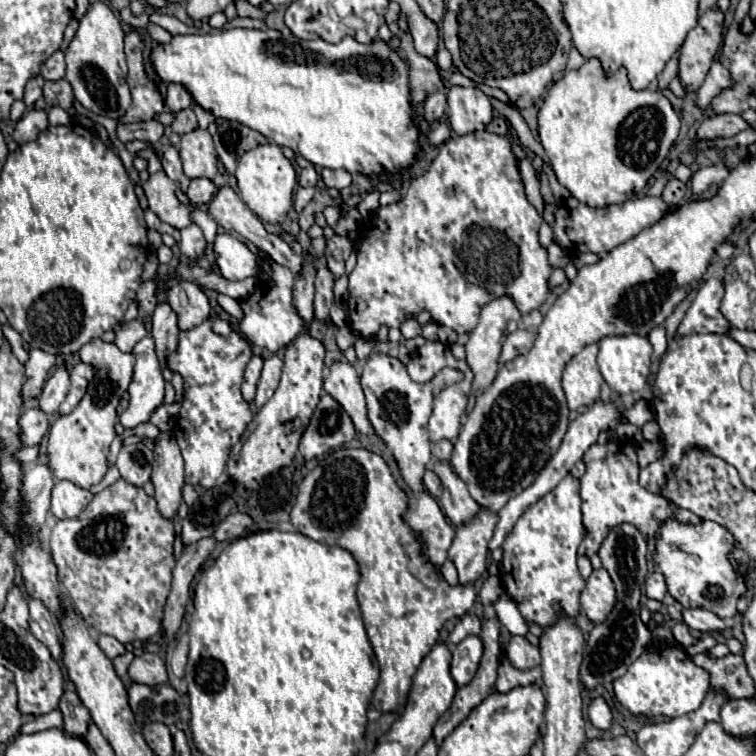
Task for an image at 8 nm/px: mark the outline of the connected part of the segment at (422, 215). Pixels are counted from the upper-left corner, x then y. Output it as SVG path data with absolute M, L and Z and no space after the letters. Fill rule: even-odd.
M487 130L457 138L453 136L439 146L439 154L427 172L411 180L409 190L401 200L377 210L373 226L363 234L357 246L357 266L349 274L349 300L345 308L355 334L359 332L363 338L373 338L381 324L397 328L405 320L407 312L419 314L421 310L429 310L437 324L447 326L457 334L469 334L477 326L481 308L499 296L513 298L521 314L537 310L549 298L549 276L555 268L549 262L547 250L539 244L539 226L543 224L543 216L525 198L517 164L519 160L513 156L507 136L491 134ZM473 224L505 232L519 246L521 264L519 274L513 276L513 280L489 270L485 272L481 262L469 260L469 254L463 250L463 242L467 228Z

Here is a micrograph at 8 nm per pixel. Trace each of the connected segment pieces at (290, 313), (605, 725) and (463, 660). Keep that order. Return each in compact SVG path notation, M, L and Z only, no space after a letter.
M259 258L259 266L261 270L257 276L259 280L257 286L247 298L239 300L239 306L243 310L243 318L239 320L239 330L251 344L277 352L279 348L285 348L287 344L291 344L303 332L305 320L299 316L293 304L295 276L287 268L273 262L271 258Z
M593 698L589 704L589 720L595 728L599 730L611 730L613 726L613 714L609 704L605 702L605 698Z
M467 636L457 646L451 648L453 660L451 660L451 676L459 688L467 686L473 676L477 674L479 660L483 654L483 644L477 636Z

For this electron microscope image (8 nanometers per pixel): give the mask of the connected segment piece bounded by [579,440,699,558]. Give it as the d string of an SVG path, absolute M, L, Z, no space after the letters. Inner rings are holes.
M609 440L605 446L595 444L583 458L587 470L581 476L581 500L583 500L583 526L587 528L587 536L581 542L579 554L593 556L597 554L601 540L609 528L629 522L637 526L645 536L653 538L657 532L657 524L661 524L667 516L679 518L683 522L699 522L699 518L687 509L676 509L666 498L649 492L639 486L637 474L640 472L635 444L631 440Z

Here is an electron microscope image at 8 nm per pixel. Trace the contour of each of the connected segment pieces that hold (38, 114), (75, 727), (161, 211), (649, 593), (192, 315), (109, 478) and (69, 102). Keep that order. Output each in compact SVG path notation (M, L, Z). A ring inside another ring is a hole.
M29 110L23 114L23 118L17 122L15 126L15 134L13 138L21 144L21 142L31 142L37 140L37 136L49 128L49 120L47 120L47 110Z
M69 690L63 692L59 710L65 720L65 732L75 736L85 736L85 728L91 722L91 716L75 692L69 692Z
M163 170L149 176L149 180L141 182L141 188L147 196L149 210L153 210L163 222L181 230L191 224L189 208L175 196L175 182L167 178Z
M653 572L645 582L645 596L653 598L653 600L663 600L665 594L667 594L667 588L665 588L663 574L661 572Z
M179 282L177 286L169 288L167 302L175 310L181 330L191 330L191 328L203 324L211 316L211 306L209 306L207 296L203 294L201 288L197 288L195 284L189 284L189 282ZM179 292L187 294L185 304L181 302Z
M109 467L106 475L102 479L102 481L90 488L91 492L93 494L98 494L100 490L103 490L103 488L106 488L107 486L110 486L114 482L116 482L120 478L119 471L116 467Z
M57 80L57 82L45 82L43 86L43 96L47 102L47 108L51 106L61 106L65 110L75 106L75 98L73 98L73 90L71 84L67 80Z

